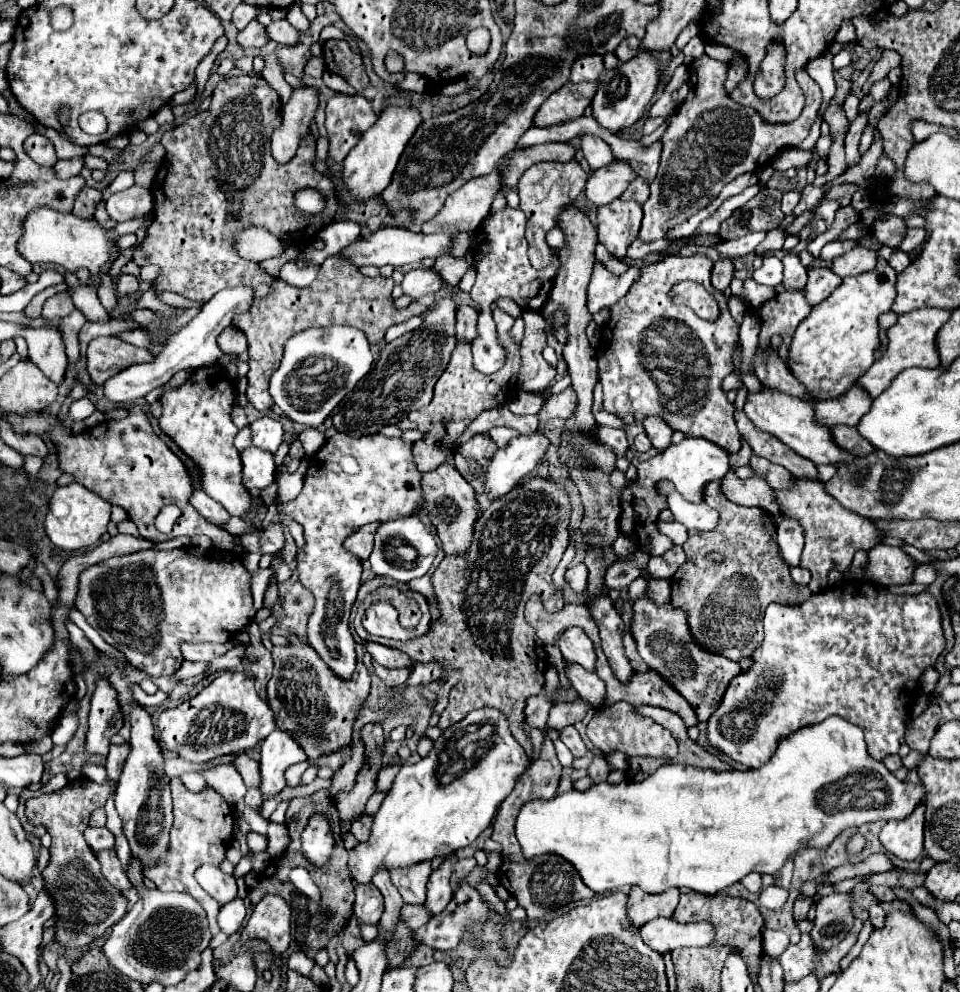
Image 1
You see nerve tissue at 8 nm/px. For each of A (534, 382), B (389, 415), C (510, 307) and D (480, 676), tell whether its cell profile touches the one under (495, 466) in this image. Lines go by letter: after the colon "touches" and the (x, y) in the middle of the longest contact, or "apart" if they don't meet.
A: apart
B: apart
C: apart
D: touches (507, 492)

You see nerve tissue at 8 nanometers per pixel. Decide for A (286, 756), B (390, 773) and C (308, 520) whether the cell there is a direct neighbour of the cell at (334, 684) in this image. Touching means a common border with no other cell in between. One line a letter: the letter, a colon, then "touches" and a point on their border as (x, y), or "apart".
A: touches (295, 739)
B: apart
C: touches (329, 666)

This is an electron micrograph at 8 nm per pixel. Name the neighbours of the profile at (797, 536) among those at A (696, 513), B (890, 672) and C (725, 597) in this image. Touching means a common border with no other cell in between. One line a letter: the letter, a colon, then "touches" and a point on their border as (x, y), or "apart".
A: apart
B: apart
C: touches (780, 550)

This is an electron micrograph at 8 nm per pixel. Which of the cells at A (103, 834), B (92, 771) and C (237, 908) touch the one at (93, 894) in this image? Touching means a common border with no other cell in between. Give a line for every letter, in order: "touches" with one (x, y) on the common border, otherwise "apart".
A: touches (87, 843)
B: touches (94, 781)
C: apart

